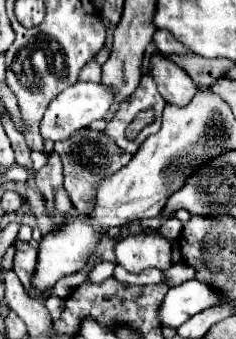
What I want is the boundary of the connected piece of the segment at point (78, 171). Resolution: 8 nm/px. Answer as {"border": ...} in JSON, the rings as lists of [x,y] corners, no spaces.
{"border":[[[79,129],[73,137],[69,137],[69,141],[57,141],[55,151],[61,155],[61,161],[63,161],[65,191],[73,207],[77,209],[77,213],[87,213],[87,215],[93,213],[95,209],[93,201],[95,201],[95,193],[97,193],[95,189],[99,179],[111,177],[131,159],[129,153],[121,153],[121,149],[117,149],[117,143],[107,133],[93,131],[93,129]]]}

